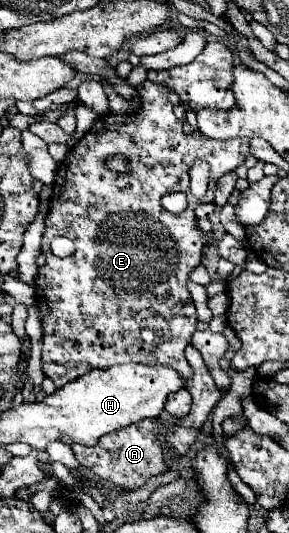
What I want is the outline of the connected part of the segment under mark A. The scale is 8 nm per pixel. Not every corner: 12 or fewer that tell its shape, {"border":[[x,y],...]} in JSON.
{"border":[[158,419],[72,445],[80,465],[126,489],[166,471]]}

